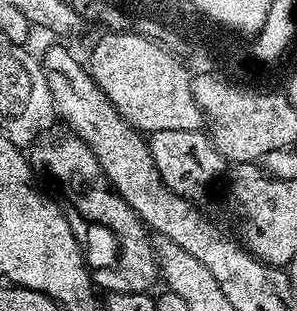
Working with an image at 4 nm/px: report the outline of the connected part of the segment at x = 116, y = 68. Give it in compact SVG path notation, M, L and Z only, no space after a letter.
M141 31L102 32L103 35L93 45L89 53L87 68L95 83L115 103L119 115L127 119L142 134L152 135L155 131L198 131L206 124L205 112L195 103L193 94L193 77L185 70L186 62L165 50L159 42L154 41Z

